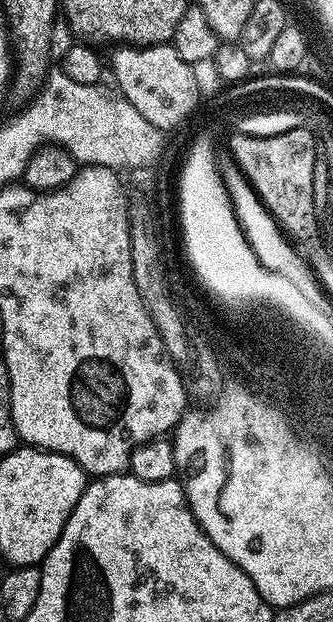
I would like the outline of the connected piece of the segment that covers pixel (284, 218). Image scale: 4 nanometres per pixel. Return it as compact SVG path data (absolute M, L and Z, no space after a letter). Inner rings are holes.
M283 128L267 134L266 137L253 137L235 131L230 135L230 153L266 206L267 212L299 250L314 251L316 238L314 216L311 214L313 202L310 199L313 149L309 133Z

